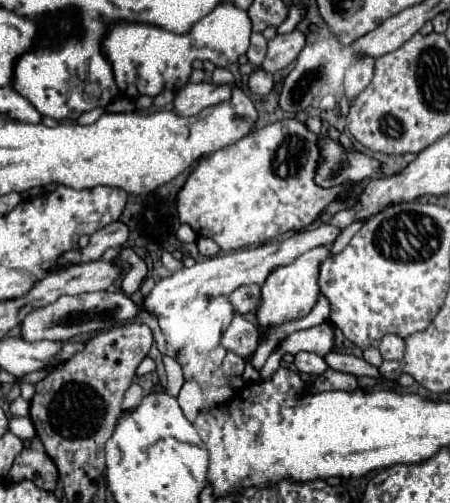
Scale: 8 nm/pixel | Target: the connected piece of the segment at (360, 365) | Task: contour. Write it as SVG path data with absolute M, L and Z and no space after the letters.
M329 352L325 356L325 360L333 370L339 370L339 372L347 372L347 374L355 374L355 376L379 376L377 368L367 364L363 358L345 356L339 352Z

